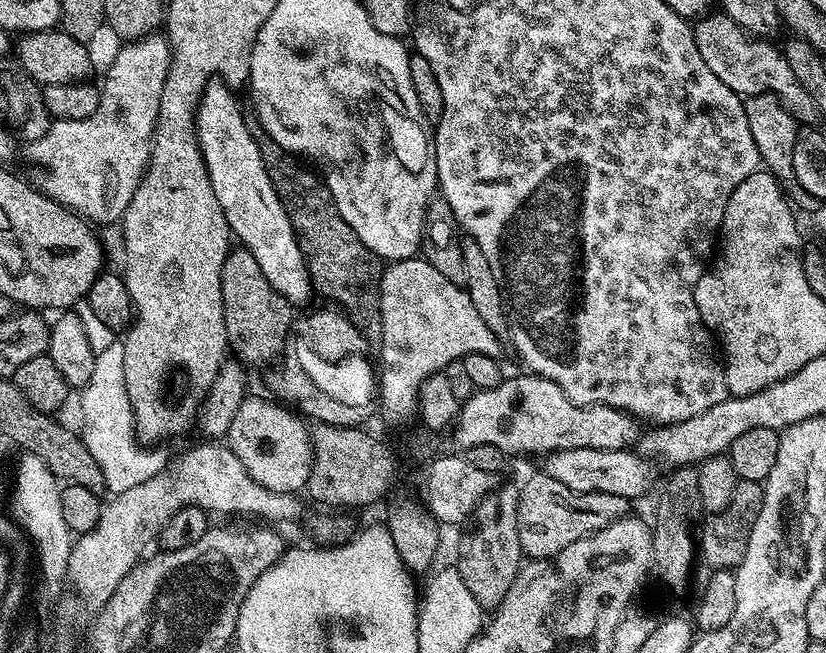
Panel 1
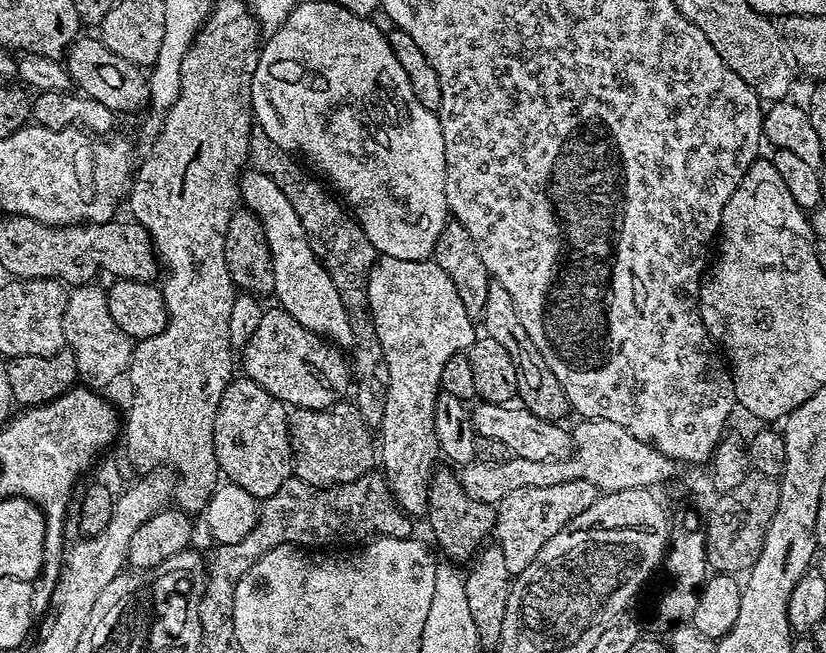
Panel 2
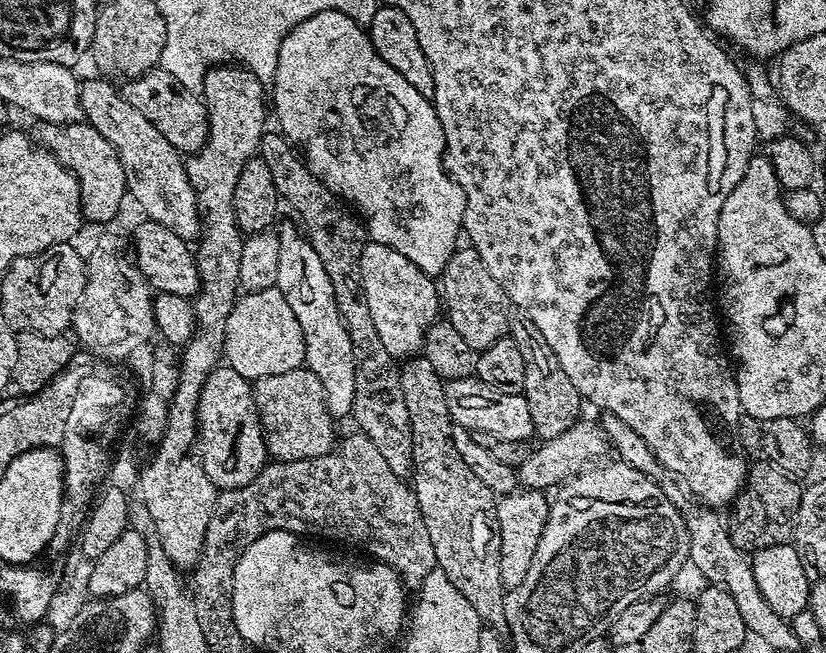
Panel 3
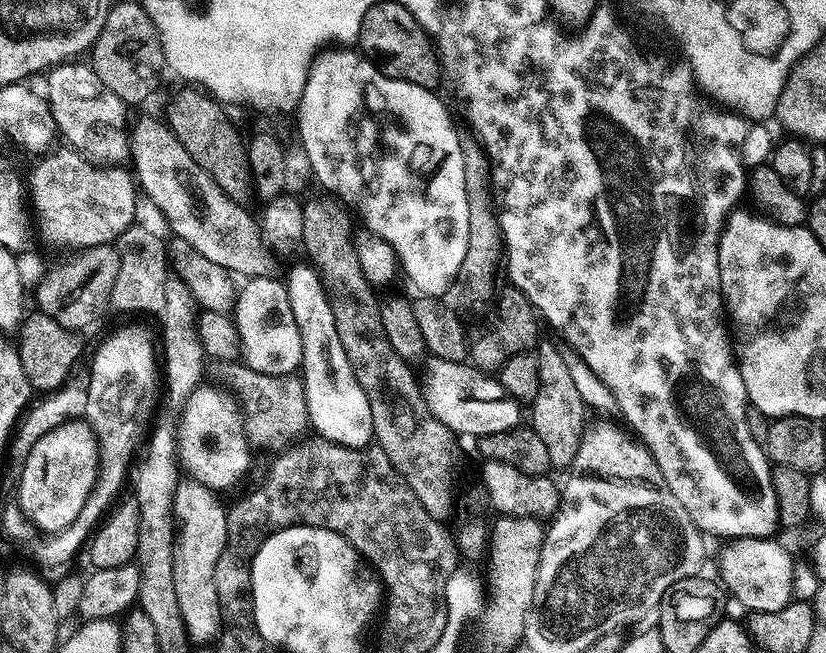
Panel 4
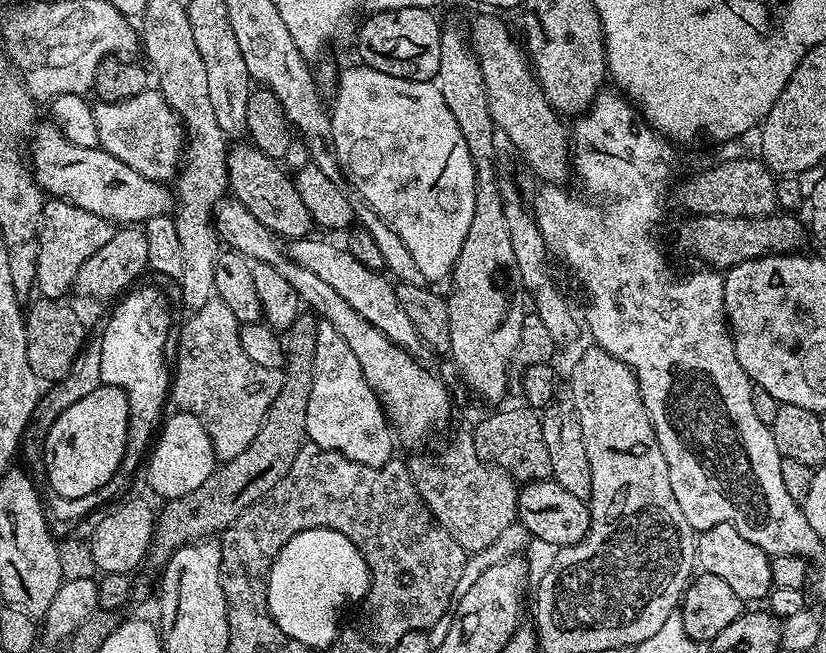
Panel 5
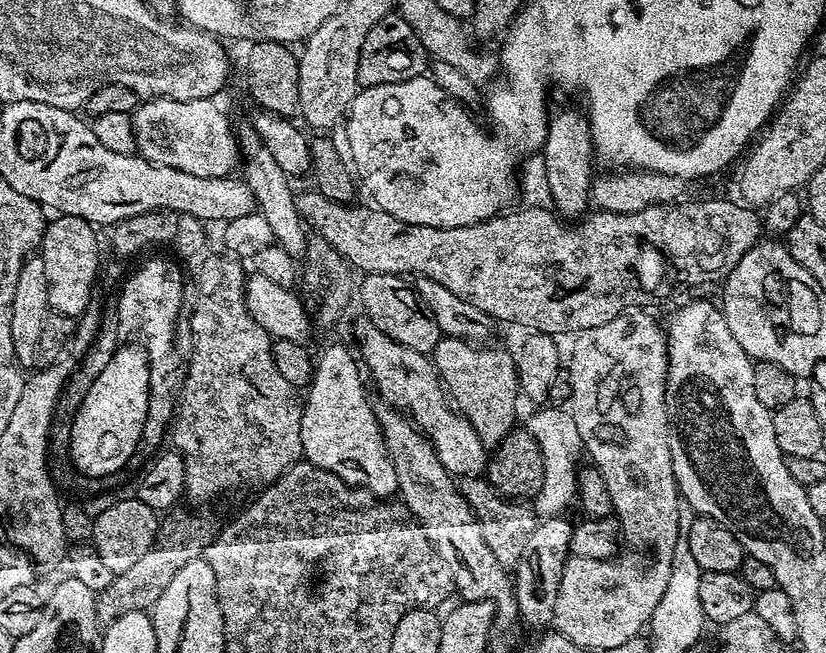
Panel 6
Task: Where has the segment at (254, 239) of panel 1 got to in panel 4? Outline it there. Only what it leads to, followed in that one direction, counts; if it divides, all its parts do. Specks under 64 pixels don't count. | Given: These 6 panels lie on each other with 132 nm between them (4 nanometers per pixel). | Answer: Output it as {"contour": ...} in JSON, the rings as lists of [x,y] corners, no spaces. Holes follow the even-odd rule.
{"contour":[[[307,263],[304,264],[298,265],[292,274],[287,276],[286,283],[290,306],[294,310],[294,322],[298,322],[298,334],[302,334],[302,354],[304,355],[302,379],[308,403],[308,419],[315,435],[347,448],[367,449],[374,440],[370,402],[366,398],[362,386],[358,386],[358,378],[350,366],[350,358],[342,346],[342,338],[338,338],[338,326],[334,322],[332,303],[328,301],[328,290],[324,287],[319,272]]]}

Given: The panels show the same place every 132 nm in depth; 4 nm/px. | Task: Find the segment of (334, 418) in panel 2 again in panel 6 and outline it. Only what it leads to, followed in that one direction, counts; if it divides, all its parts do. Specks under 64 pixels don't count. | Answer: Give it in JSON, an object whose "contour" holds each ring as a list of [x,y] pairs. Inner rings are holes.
{"contour":[[[211,254],[205,255],[203,259],[199,261],[198,266],[200,269],[196,272],[196,305],[192,308],[192,357],[188,360],[188,377],[185,378],[184,384],[182,380],[182,387],[178,392],[178,403],[176,405],[176,411],[172,417],[172,422],[170,425],[170,444],[172,440],[171,447],[175,449],[175,451],[180,453],[180,457],[182,458],[182,462],[184,463],[184,491],[186,493],[187,499],[192,499],[196,506],[204,506],[200,504],[204,504],[207,500],[216,500],[219,498],[223,492],[232,492],[235,488],[256,488],[255,490],[263,490],[268,487],[268,485],[275,482],[276,479],[279,478],[280,475],[287,470],[287,468],[293,468],[295,464],[301,463],[302,457],[304,455],[304,451],[302,450],[302,434],[300,433],[300,427],[302,426],[302,414],[304,413],[304,405],[302,403],[301,397],[299,396],[297,389],[292,388],[290,386],[290,382],[286,382],[286,378],[282,378],[282,374],[278,374],[278,366],[274,366],[274,358],[272,357],[272,345],[274,343],[271,336],[269,336],[268,332],[262,328],[258,324],[258,322],[254,322],[254,318],[251,314],[248,313],[248,307],[246,306],[246,298],[244,297],[244,281],[246,279],[246,271],[244,272],[244,268],[239,259],[235,255],[232,254],[223,254],[224,256],[211,256]]]}

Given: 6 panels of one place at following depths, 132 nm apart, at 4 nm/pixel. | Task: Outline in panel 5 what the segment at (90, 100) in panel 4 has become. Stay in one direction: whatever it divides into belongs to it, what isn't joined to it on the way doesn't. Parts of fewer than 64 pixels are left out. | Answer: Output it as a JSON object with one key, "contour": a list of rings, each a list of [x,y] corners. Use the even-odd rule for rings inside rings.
{"contour":[[[146,90],[129,100],[114,102],[113,104],[97,103],[93,107],[94,122],[100,139],[99,147],[110,153],[114,158],[126,162],[138,174],[142,174],[147,180],[168,182],[177,175],[182,164],[182,157],[186,147],[184,125],[176,111],[166,102],[166,98],[158,90]]]}

